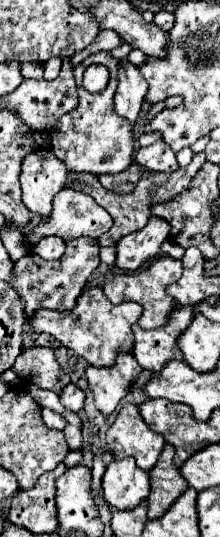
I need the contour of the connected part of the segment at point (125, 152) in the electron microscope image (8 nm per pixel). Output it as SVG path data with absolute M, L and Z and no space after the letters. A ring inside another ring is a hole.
M105 51L89 55L75 67L75 81L77 81L77 89L79 89L79 107L73 109L71 113L63 115L57 121L57 125L49 131L51 151L57 155L57 159L61 159L65 163L65 167L69 171L85 171L91 175L103 175L103 173L115 175L119 171L125 171L133 163L133 143L135 143L133 125L127 123L127 119L115 115L115 109L113 109L113 95L117 89L117 79L115 79L117 69L119 69L119 61L113 59ZM93 63L105 65L111 75L109 85L99 93L89 93L83 87L83 71Z

